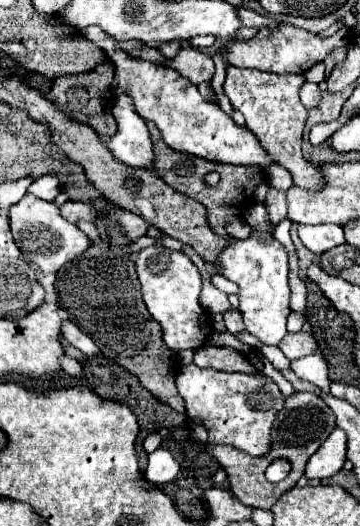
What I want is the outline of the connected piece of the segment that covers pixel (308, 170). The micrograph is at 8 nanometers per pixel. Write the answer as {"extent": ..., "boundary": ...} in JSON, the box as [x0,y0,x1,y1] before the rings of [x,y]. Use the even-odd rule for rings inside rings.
{"extent":[223,67,327,191],"boundary":[[[227,67],[227,77],[223,83],[223,91],[229,97],[233,109],[241,111],[247,129],[259,139],[261,147],[267,149],[271,161],[285,167],[291,175],[295,185],[299,185],[305,191],[319,191],[327,183],[321,169],[311,165],[303,159],[301,153],[301,135],[307,123],[307,109],[299,101],[299,89],[305,83],[305,77],[299,75],[277,75],[277,73],[265,73],[265,71],[253,71],[253,69],[239,69],[239,67]]]}

